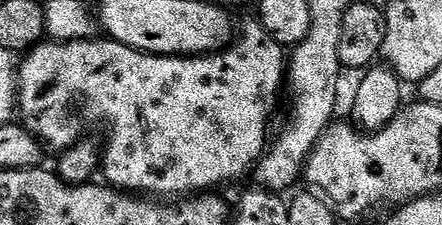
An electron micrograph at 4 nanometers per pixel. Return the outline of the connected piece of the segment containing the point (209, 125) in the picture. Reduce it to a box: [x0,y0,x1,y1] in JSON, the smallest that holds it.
[16,18,288,198]

